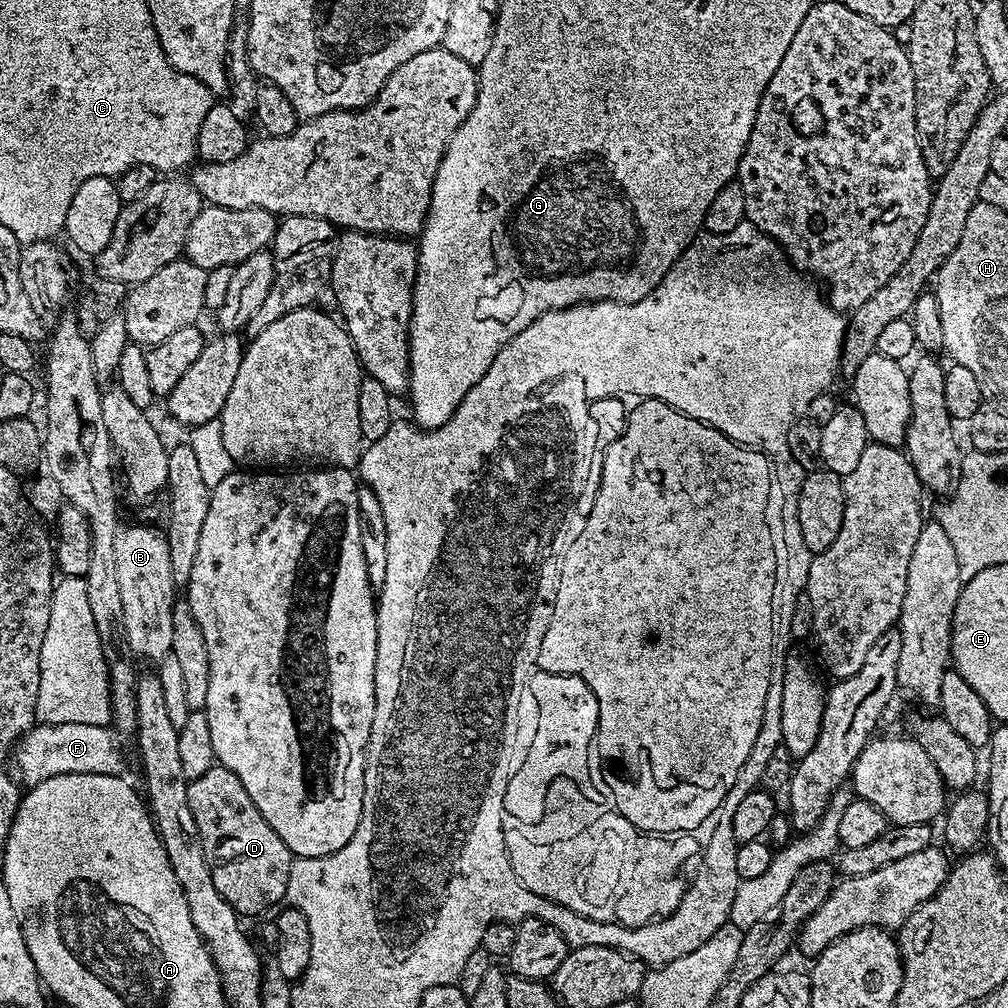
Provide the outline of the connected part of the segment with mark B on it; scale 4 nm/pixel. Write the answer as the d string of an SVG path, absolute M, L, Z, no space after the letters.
M139 522L121 527L114 549L118 587L122 589L122 614L126 622L128 650L141 661L159 662L172 651L174 642L174 606L178 603L178 585L170 574L170 546L161 529Z

